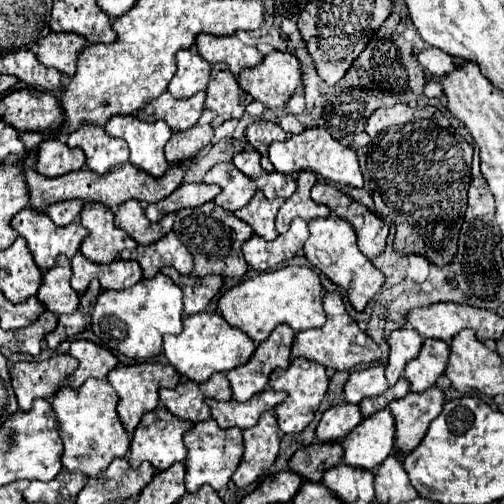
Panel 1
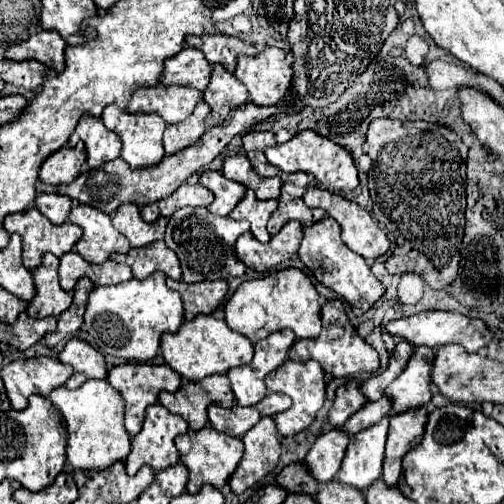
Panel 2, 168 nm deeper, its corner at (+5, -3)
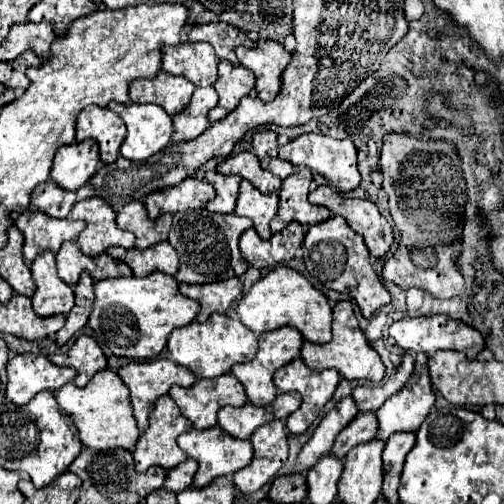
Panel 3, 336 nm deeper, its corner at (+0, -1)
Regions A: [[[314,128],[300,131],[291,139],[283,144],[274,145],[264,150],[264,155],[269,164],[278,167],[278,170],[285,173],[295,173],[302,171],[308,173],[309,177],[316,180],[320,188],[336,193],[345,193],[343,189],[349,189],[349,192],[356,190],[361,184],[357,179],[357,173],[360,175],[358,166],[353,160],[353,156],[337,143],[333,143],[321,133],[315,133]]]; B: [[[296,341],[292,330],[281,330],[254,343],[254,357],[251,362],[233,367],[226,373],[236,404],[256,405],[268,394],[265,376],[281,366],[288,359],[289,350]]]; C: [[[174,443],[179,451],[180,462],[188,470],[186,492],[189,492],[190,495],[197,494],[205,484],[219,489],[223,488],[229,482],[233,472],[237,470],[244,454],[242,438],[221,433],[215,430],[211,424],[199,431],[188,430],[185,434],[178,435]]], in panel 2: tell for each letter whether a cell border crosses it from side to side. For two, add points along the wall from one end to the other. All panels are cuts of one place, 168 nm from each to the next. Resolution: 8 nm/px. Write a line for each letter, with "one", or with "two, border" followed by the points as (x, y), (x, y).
A: one
B: one
C: one

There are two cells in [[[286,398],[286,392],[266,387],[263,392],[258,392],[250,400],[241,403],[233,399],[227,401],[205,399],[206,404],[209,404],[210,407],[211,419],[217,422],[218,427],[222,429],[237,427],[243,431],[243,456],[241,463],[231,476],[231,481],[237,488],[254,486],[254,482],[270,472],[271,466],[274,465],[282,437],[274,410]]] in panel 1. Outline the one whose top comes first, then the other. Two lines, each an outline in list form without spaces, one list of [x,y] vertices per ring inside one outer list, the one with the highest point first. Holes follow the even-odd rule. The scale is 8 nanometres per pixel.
[[[266,387],[263,392],[254,394],[246,402],[236,400],[217,401],[205,399],[209,404],[211,419],[222,429],[237,427],[243,430],[258,424],[263,412],[274,411],[276,406],[287,398],[287,393]]]
[[[274,411],[263,412],[258,424],[243,430],[243,456],[231,476],[237,488],[254,486],[278,457],[282,434],[280,434]]]

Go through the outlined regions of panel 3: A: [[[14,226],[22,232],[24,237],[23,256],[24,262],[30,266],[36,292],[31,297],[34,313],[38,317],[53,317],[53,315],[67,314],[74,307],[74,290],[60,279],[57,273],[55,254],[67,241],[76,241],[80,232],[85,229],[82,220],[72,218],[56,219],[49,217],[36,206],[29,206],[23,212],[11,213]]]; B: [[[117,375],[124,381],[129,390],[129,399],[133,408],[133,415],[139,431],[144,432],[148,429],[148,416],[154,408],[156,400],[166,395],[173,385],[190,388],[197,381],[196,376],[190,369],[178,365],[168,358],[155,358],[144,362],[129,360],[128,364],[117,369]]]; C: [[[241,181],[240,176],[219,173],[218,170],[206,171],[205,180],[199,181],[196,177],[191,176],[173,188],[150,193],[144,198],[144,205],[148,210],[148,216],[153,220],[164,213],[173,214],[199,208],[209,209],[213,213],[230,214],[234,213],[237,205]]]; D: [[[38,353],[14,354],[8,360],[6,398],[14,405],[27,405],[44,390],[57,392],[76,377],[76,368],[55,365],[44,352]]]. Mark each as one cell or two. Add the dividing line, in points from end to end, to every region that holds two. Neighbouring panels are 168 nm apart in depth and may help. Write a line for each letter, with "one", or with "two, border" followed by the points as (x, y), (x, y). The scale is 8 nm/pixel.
A: two, border (54, 254), (49, 250), (41, 251), (30, 266)
B: one
C: two, border (204, 180), (213, 187), (215, 193), (205, 207)
D: one

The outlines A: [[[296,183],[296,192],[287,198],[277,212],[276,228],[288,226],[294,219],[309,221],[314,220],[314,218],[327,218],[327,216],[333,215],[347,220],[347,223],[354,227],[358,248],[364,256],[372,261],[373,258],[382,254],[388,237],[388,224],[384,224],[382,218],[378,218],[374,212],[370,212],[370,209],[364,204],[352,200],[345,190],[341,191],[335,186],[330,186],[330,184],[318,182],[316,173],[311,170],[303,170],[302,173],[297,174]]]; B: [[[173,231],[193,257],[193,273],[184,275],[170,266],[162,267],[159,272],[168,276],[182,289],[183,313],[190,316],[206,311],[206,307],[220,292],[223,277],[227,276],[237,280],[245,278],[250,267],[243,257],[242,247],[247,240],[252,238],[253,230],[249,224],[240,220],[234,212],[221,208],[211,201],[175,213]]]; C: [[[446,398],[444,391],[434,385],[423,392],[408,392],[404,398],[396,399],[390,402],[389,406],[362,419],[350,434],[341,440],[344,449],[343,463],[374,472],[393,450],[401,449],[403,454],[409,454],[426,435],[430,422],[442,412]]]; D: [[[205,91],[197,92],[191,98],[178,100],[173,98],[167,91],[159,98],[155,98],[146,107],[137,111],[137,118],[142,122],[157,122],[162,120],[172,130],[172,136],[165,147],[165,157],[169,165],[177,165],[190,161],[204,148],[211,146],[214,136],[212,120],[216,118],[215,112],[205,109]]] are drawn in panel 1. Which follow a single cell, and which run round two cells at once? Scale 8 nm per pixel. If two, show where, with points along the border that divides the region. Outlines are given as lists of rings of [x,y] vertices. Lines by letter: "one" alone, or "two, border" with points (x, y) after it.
A: two, border (317, 181), (311, 187), (310, 195), (318, 203), (323, 203), (331, 214)
B: two, border (193, 273), (200, 276), (209, 274), (223, 276)
C: two, border (389, 406), (394, 420), (395, 448)
D: two, border (205, 109), (194, 125), (184, 131), (172, 133)

